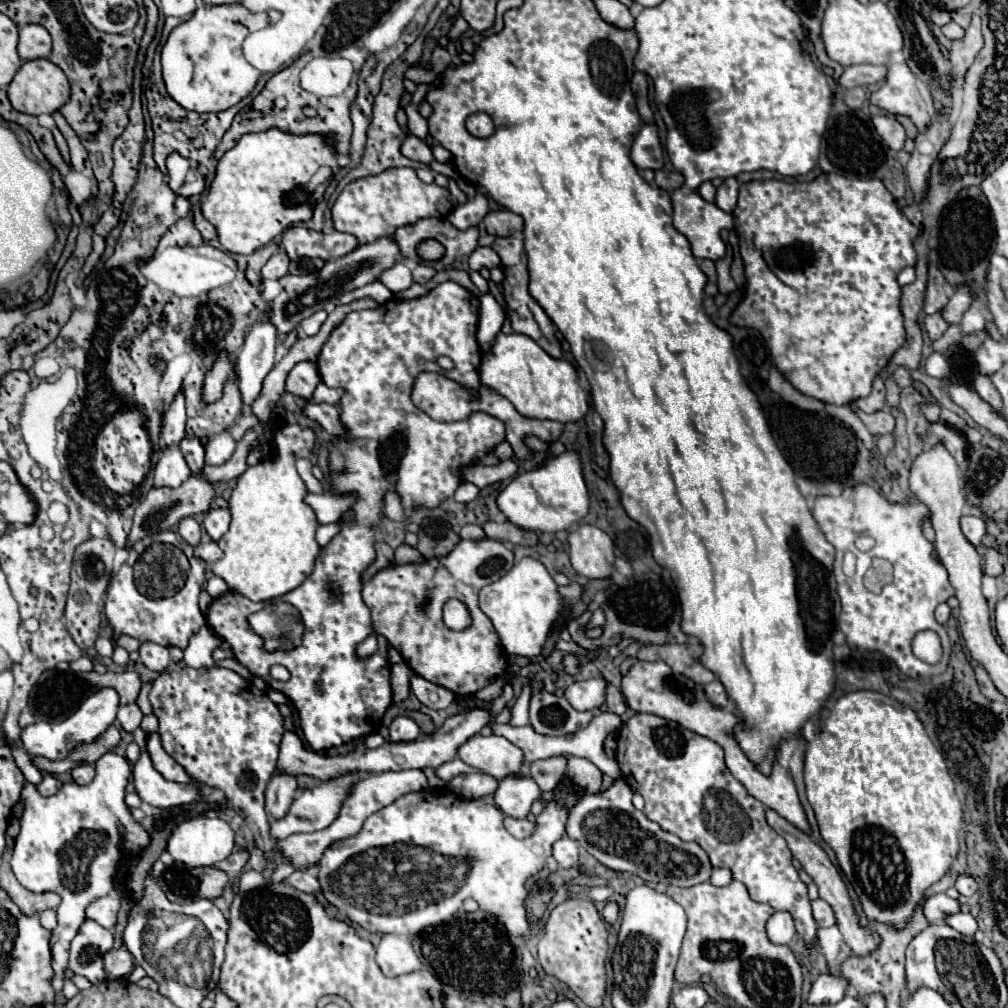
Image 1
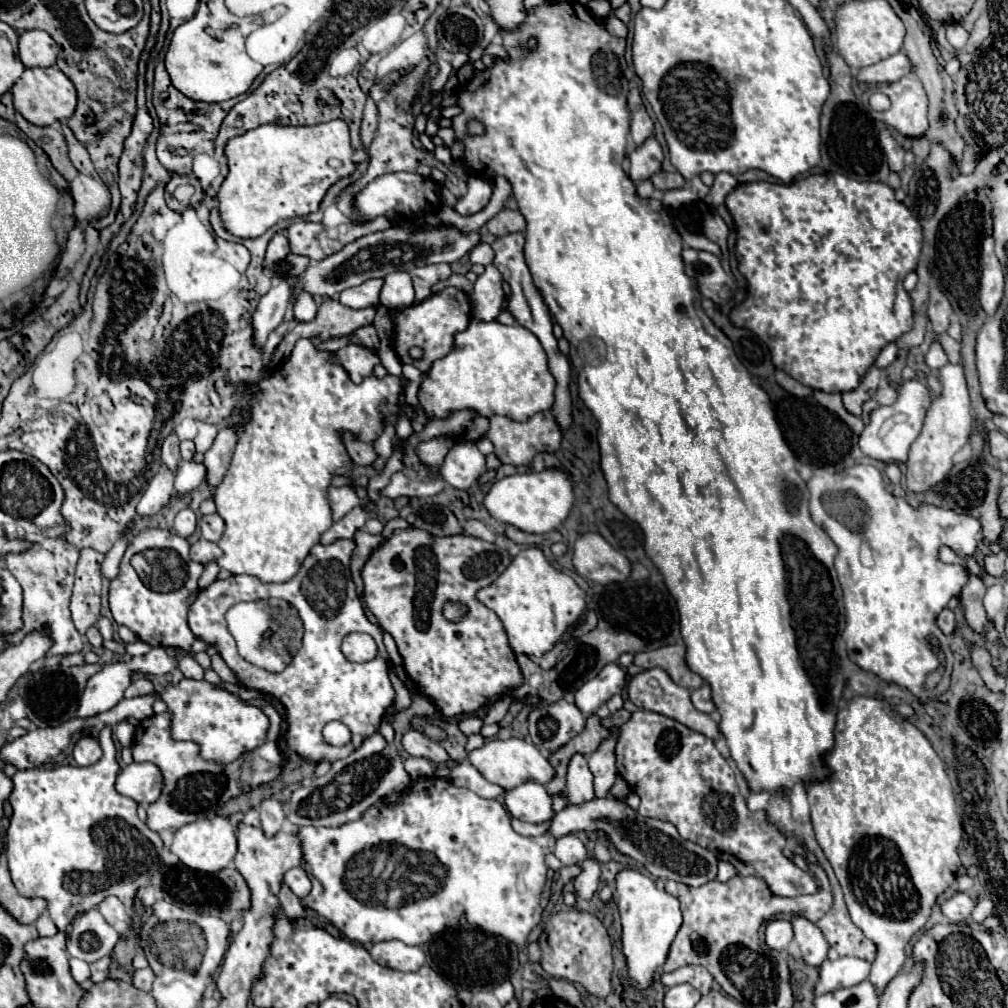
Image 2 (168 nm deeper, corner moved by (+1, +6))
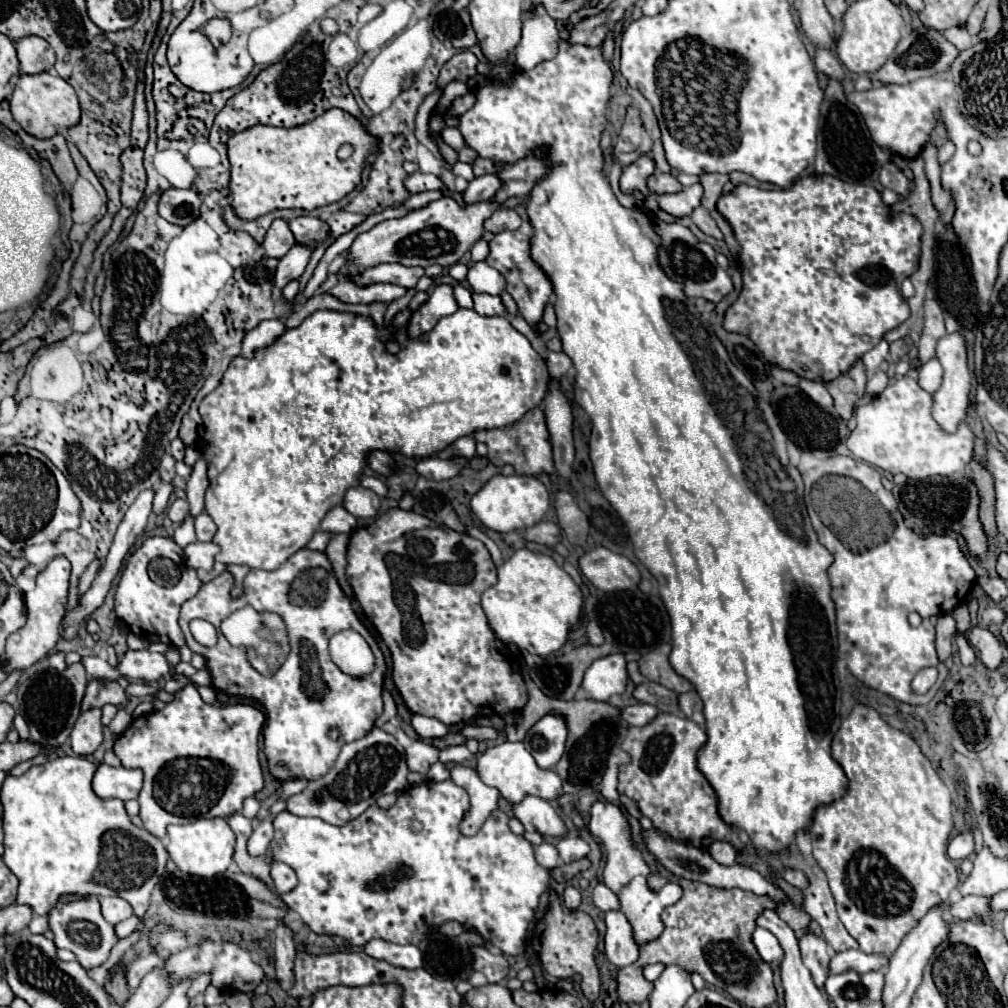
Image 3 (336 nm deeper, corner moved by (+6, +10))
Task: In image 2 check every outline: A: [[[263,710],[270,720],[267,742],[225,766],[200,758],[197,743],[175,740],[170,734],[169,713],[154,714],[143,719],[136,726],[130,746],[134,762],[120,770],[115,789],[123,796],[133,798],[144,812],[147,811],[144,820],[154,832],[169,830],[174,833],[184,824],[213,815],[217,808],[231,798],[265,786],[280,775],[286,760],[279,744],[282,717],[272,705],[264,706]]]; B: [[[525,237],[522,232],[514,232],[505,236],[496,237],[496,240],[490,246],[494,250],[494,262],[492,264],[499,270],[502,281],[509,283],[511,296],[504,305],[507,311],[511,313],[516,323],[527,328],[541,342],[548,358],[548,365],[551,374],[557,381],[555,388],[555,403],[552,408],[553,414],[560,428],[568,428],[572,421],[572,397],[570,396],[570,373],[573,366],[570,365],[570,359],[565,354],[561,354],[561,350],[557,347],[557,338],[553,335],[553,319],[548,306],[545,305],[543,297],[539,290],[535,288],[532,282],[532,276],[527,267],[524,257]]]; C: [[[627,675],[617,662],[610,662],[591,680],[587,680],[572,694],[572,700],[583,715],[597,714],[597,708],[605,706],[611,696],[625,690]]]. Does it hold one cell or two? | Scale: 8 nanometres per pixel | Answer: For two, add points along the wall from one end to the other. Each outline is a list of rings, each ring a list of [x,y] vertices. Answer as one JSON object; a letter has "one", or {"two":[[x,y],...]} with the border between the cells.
{"A":{"two":[[134,761],[150,761],[159,768],[162,774],[162,789],[158,798],[143,808]]},"B":"one","C":"one"}

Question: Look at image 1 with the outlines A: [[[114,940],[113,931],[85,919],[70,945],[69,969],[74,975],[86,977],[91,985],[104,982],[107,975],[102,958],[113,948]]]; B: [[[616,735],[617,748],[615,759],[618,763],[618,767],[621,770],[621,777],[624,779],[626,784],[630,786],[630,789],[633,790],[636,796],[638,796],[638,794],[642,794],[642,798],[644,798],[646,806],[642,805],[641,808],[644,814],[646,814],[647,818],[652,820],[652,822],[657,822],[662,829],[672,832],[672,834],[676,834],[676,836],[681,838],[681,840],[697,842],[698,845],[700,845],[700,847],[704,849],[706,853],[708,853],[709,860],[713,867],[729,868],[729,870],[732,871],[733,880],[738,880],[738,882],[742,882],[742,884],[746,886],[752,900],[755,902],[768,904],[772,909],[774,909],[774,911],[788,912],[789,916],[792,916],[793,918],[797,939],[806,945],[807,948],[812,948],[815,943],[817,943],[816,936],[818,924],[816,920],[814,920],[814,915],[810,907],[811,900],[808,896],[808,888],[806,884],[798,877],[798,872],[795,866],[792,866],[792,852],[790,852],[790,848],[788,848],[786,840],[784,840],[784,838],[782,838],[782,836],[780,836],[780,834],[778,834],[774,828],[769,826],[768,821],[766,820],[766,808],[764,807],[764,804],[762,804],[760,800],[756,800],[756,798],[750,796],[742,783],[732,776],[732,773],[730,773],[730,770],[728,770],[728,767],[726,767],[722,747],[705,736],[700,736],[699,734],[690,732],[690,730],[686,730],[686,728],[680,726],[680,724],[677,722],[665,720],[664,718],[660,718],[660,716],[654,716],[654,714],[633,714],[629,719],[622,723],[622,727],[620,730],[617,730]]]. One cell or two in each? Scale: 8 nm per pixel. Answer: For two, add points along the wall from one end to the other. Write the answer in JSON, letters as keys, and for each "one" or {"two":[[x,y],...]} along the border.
{"A":"one","B":"one"}

